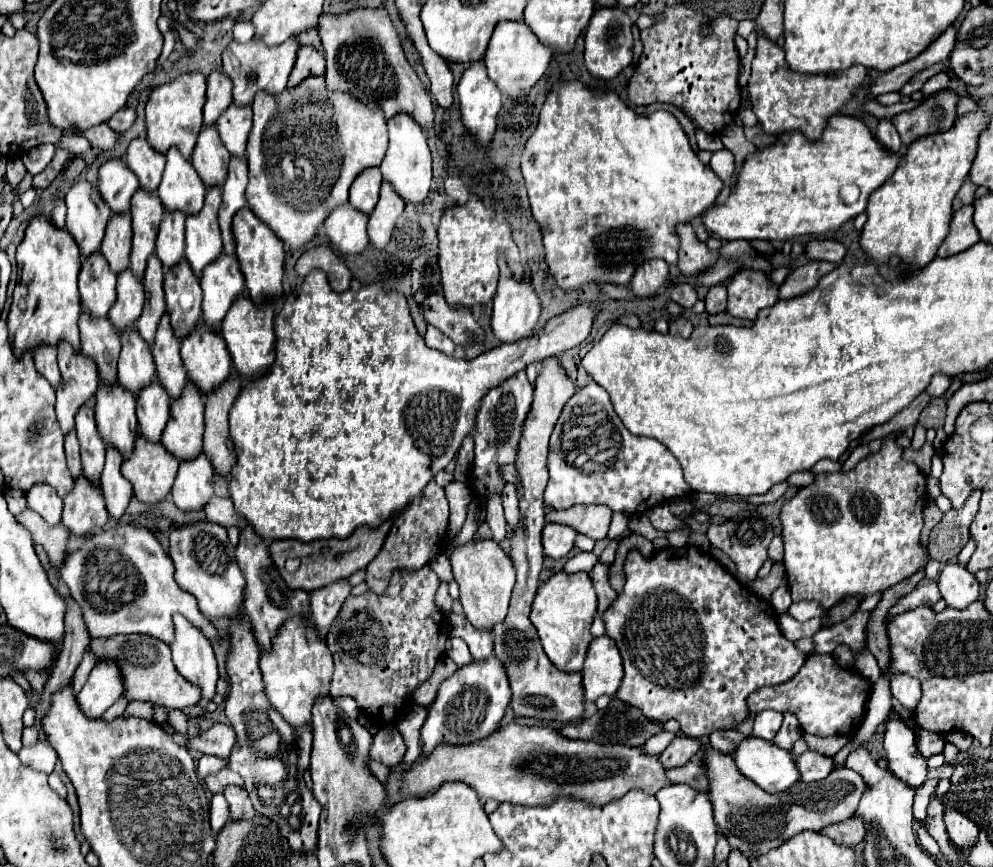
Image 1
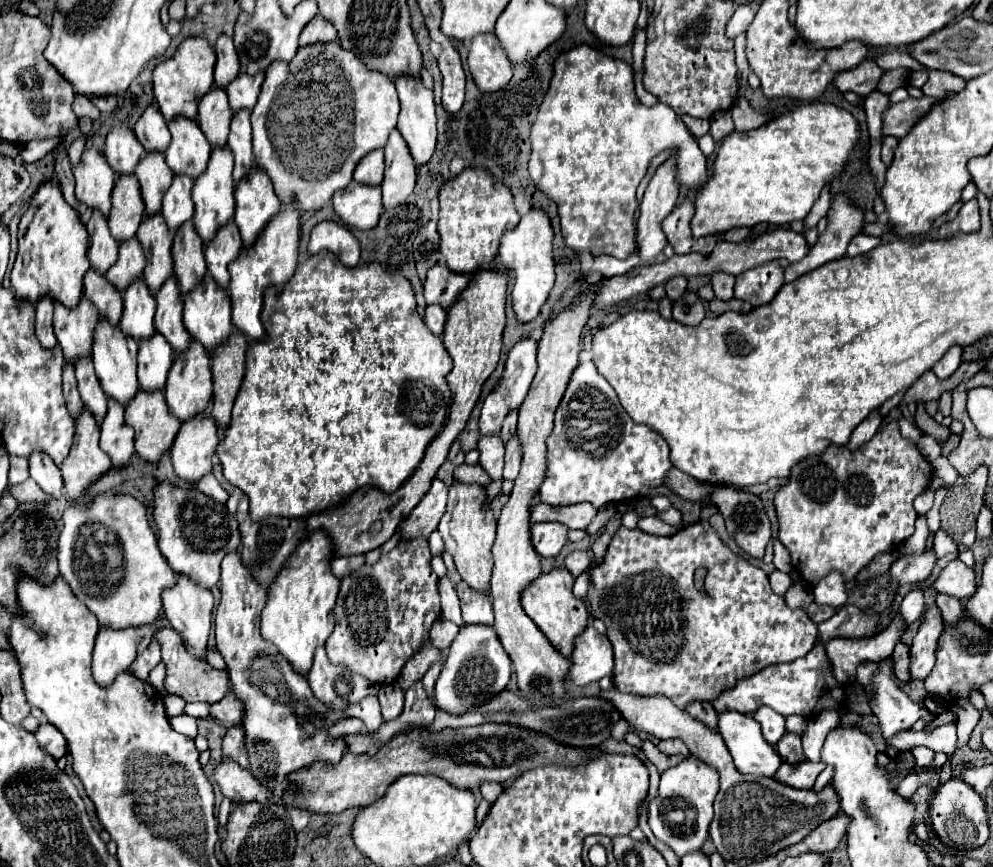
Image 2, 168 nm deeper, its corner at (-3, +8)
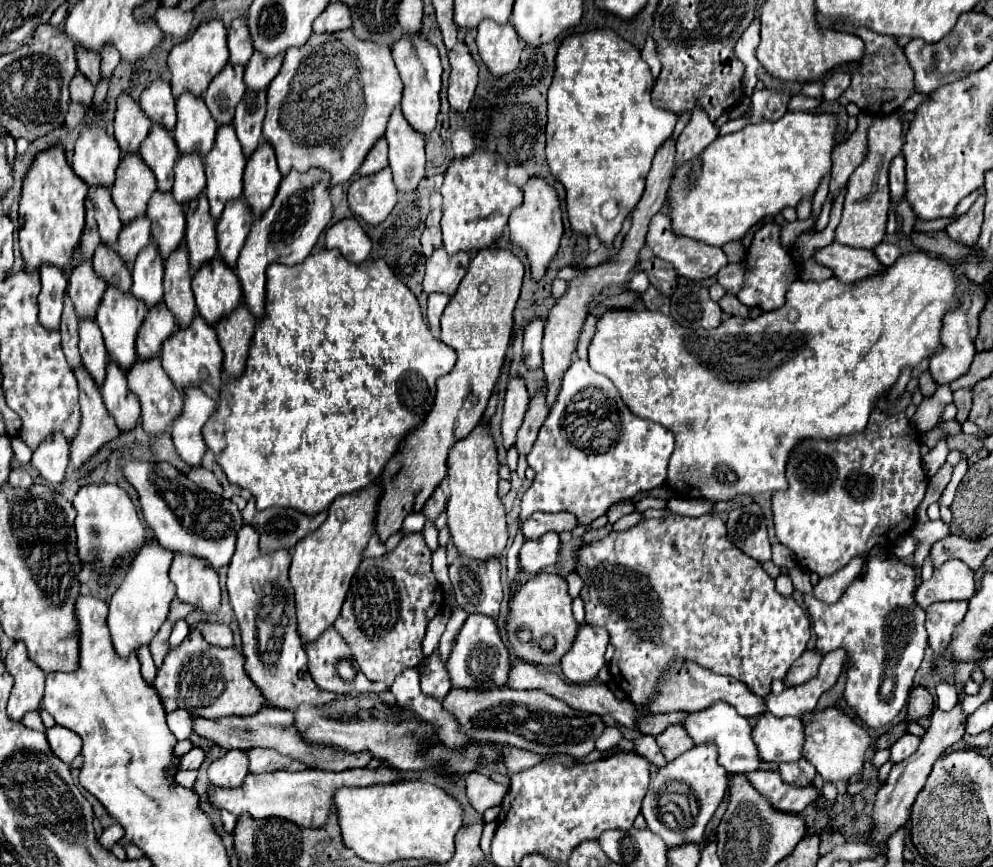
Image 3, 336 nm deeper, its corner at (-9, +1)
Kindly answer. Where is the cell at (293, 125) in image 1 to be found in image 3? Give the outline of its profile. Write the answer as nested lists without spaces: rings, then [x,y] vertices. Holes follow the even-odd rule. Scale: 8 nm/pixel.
[[[348,27],[334,33],[312,33],[304,47],[288,49],[286,59],[290,59],[290,63],[282,65],[268,87],[268,111],[262,129],[264,141],[274,145],[282,175],[290,169],[308,171],[312,167],[322,167],[324,171],[330,171],[332,187],[346,183],[352,173],[358,171],[372,145],[384,135],[388,115],[402,99],[402,81],[390,55],[390,47],[360,41]]]

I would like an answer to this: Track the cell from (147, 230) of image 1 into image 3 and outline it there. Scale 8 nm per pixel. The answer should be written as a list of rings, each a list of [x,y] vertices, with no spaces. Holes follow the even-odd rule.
[[[152,123],[148,137],[140,145],[140,155],[156,175],[158,189],[170,191],[174,181],[174,163],[180,155],[172,133],[164,125]]]

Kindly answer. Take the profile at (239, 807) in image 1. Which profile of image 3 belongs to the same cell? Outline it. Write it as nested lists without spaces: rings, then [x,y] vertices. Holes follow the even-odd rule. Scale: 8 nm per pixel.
[[[226,751],[208,767],[208,779],[218,787],[238,787],[248,773],[248,757],[244,751]]]

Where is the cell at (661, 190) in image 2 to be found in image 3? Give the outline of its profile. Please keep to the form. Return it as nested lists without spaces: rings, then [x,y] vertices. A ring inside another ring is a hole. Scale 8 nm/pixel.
[[[696,105],[692,109],[690,121],[684,127],[684,131],[678,137],[676,143],[676,167],[680,167],[680,163],[694,163],[694,175],[700,171],[700,159],[698,155],[718,137],[718,127],[714,125],[714,121],[706,115],[706,111]]]

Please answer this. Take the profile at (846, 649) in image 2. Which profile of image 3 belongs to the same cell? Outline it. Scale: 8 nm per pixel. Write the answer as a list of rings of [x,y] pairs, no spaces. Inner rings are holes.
[[[950,559],[934,569],[930,581],[922,581],[916,591],[920,607],[930,607],[936,601],[964,601],[974,595],[974,573],[958,559]]]

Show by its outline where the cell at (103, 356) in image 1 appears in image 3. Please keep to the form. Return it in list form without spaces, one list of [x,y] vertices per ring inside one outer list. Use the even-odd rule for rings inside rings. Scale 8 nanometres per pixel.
[[[100,243],[96,247],[92,261],[94,261],[96,273],[102,275],[108,285],[118,287],[120,291],[130,291],[130,287],[132,287],[130,269],[112,247],[104,247],[104,243]]]

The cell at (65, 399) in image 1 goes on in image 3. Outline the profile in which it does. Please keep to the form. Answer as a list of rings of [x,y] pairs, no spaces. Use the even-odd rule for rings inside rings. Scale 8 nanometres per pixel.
[[[90,261],[78,263],[78,267],[72,271],[68,285],[68,295],[76,307],[78,317],[94,317],[104,291],[106,291],[104,279],[96,275],[92,263]]]

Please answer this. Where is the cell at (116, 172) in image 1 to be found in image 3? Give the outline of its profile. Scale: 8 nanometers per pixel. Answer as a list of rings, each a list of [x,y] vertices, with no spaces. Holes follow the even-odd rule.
[[[122,91],[114,117],[114,135],[120,143],[122,153],[136,153],[140,149],[140,143],[146,139],[150,125],[152,123],[140,105],[130,97],[128,91]]]

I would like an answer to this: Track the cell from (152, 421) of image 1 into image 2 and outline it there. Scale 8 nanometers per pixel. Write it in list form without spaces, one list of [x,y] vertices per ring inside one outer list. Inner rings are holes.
[[[156,332],[154,340],[150,340],[150,344],[142,344],[142,348],[138,348],[138,350],[140,350],[138,352],[140,388],[148,394],[164,392],[166,378],[168,378],[168,372],[174,362],[170,344],[166,344],[166,340],[162,340],[162,336],[158,336],[158,332]]]

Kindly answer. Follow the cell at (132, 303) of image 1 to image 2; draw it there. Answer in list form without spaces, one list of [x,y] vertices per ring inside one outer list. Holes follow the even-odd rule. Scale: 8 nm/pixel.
[[[126,240],[126,244],[120,244],[118,264],[106,272],[106,278],[118,292],[124,294],[134,280],[142,278],[144,266],[146,258],[142,256],[142,248],[138,248],[138,240]]]

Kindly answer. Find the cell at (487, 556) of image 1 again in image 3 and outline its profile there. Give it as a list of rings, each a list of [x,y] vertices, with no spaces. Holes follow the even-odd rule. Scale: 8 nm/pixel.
[[[484,421],[480,425],[474,427],[472,433],[468,433],[464,439],[460,439],[458,443],[452,445],[450,453],[448,453],[448,481],[450,481],[450,497],[448,497],[448,505],[446,505],[446,513],[448,513],[448,529],[452,535],[452,541],[458,549],[460,555],[468,555],[472,559],[488,559],[488,557],[498,557],[506,543],[508,543],[508,531],[506,531],[506,511],[504,505],[498,497],[498,457],[496,457],[496,445],[494,445],[494,437],[490,433],[490,427],[484,425]]]

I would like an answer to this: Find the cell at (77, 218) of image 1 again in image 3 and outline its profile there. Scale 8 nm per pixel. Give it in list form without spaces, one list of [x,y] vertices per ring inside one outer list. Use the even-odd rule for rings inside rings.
[[[90,125],[84,127],[74,145],[72,169],[84,179],[90,187],[94,185],[112,185],[114,173],[120,163],[120,147],[112,133],[106,127]]]

